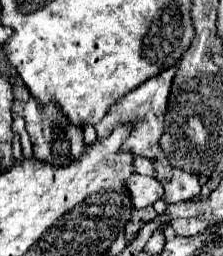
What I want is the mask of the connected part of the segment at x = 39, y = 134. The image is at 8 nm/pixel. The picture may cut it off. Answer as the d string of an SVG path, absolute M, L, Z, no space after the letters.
M31 98L25 106L25 128L31 136L33 154L41 162L55 164L55 166L69 166L71 162L77 162L83 154L83 132L71 124L67 124L67 118L59 114L59 108L55 104L49 106L37 106L37 100Z

